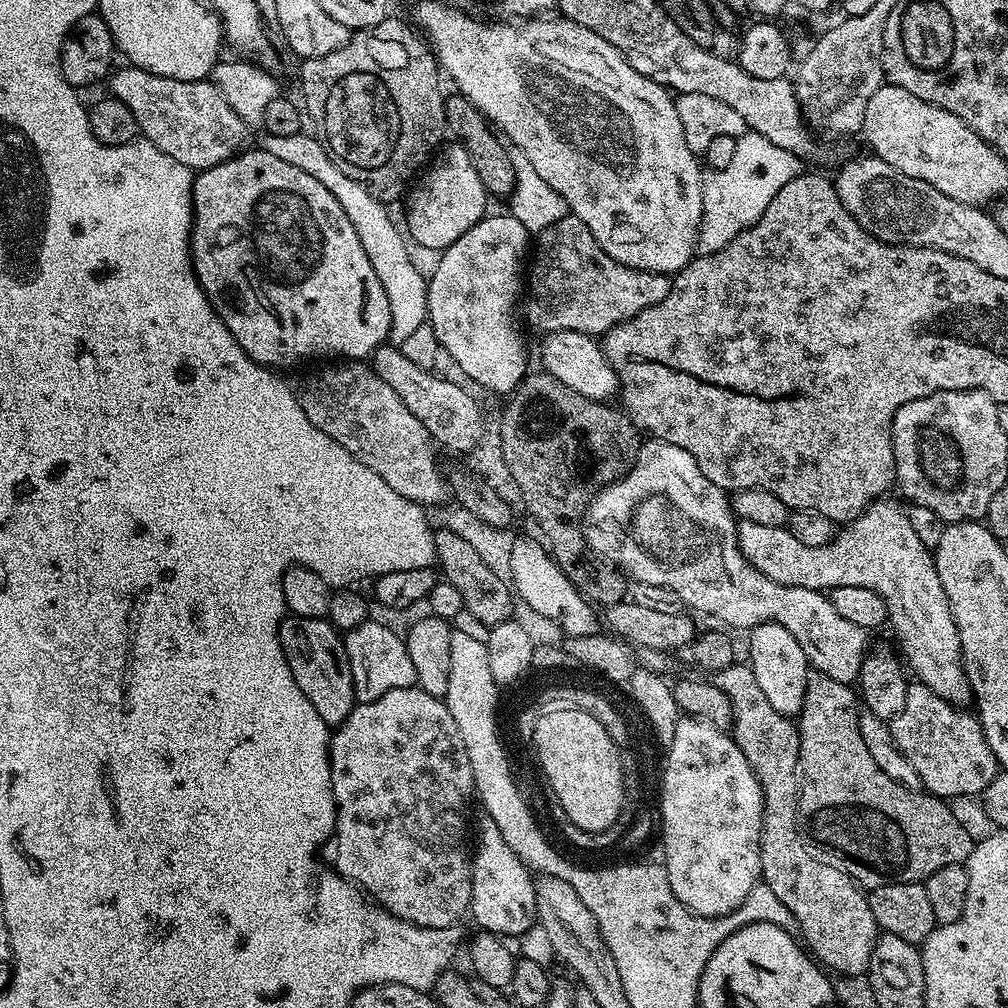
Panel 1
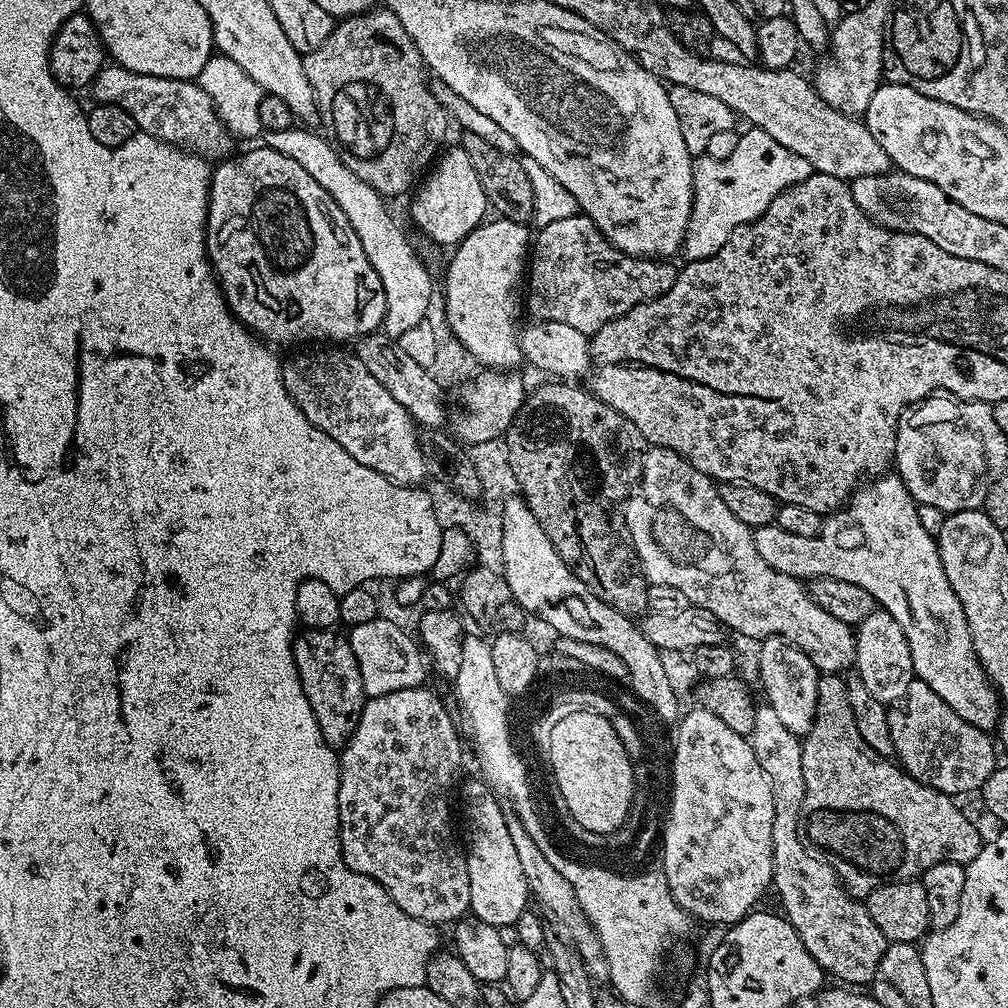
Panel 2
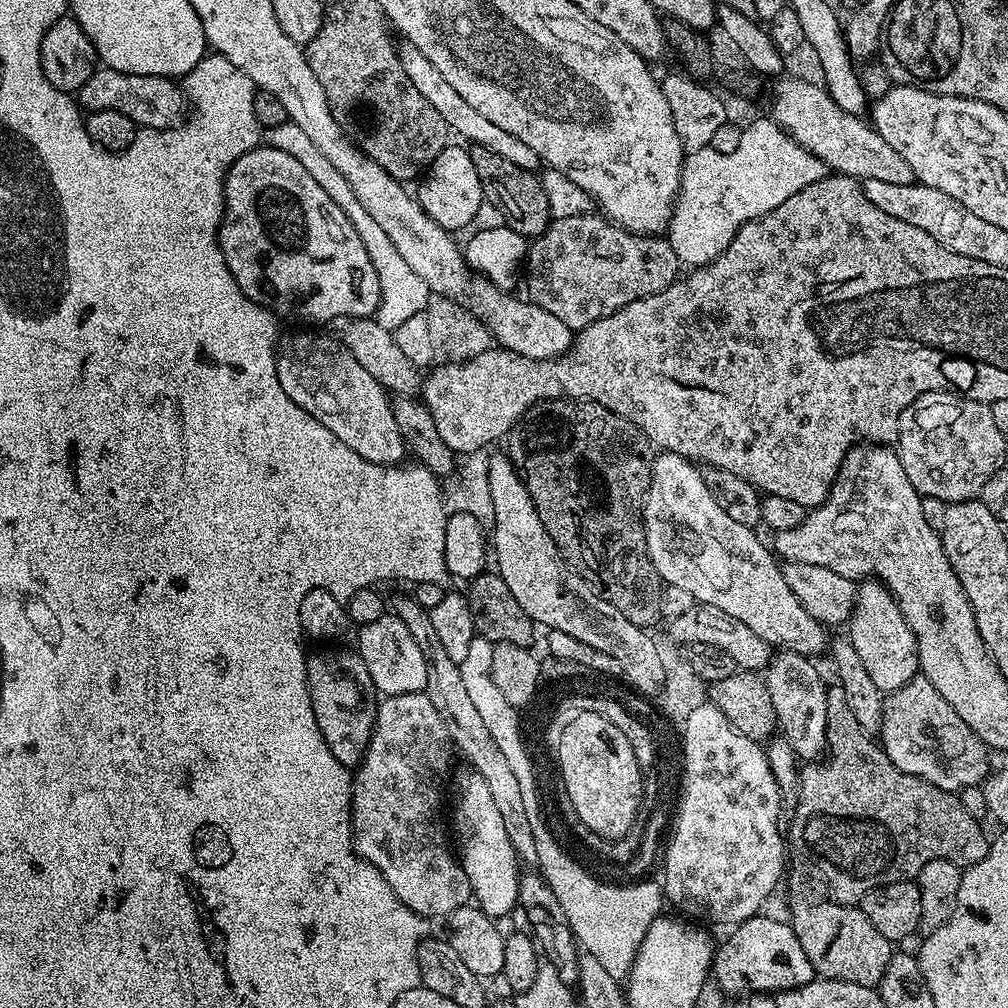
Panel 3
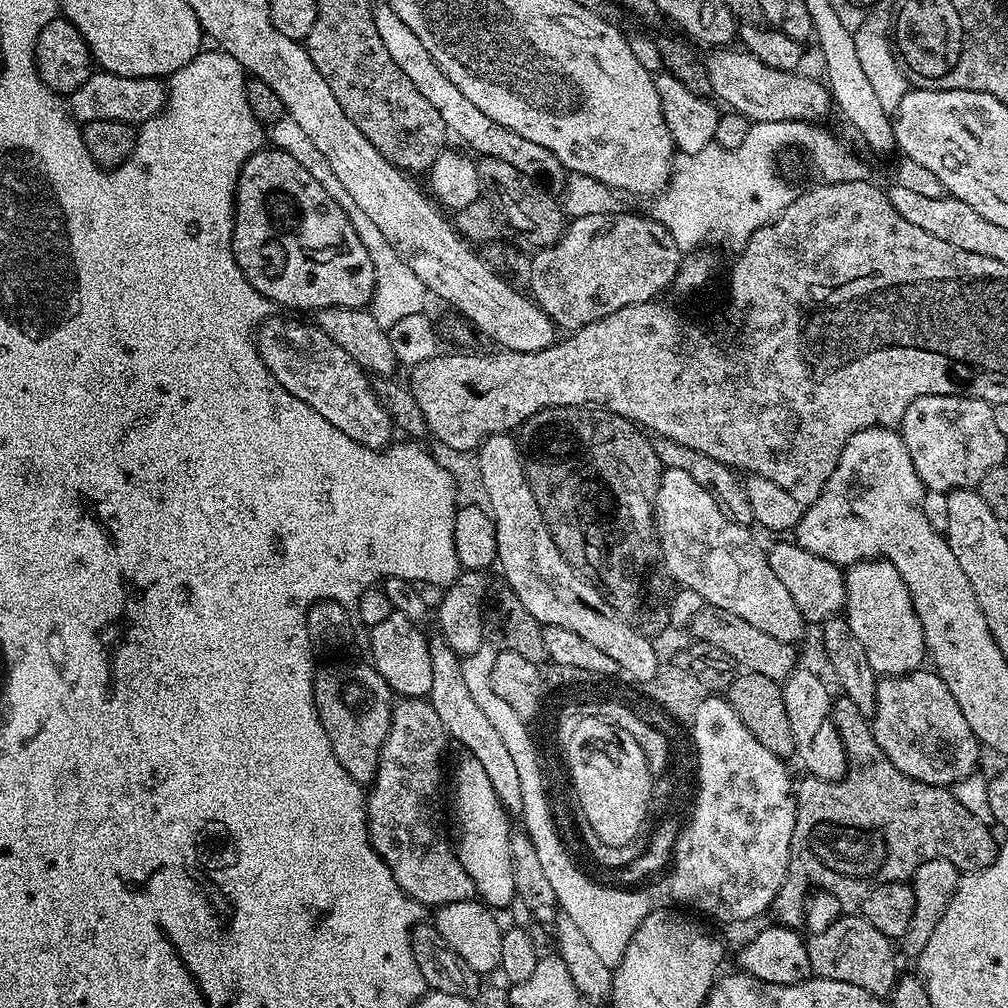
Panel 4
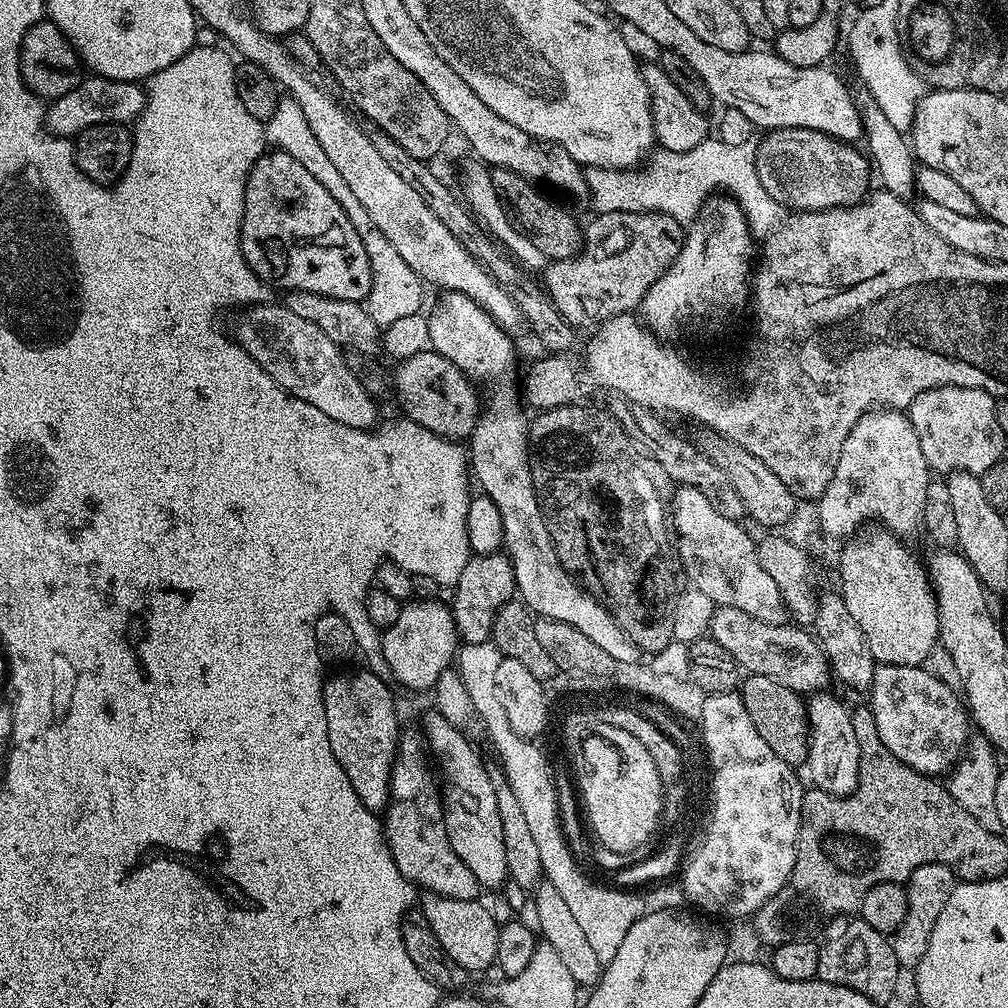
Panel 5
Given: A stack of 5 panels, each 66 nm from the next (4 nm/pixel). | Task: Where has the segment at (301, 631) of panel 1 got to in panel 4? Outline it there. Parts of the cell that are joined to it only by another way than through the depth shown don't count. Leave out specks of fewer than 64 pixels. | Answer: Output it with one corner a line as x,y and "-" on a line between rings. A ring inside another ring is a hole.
368,662
330,666
325,672
320,672
316,679
316,704
320,730
326,732
334,758
342,762
342,770
346,770
357,784
371,785
392,721
394,693
391,686

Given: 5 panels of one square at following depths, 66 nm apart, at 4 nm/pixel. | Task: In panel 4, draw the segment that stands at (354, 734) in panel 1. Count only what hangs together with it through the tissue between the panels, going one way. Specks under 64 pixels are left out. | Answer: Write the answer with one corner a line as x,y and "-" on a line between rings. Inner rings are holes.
397,699
376,777
366,792
369,842
382,862
390,866
394,882
411,900
425,906
462,902
476,896
474,882
462,870
462,862
458,862
456,849
450,843
445,821
440,821
440,759
444,756
444,740
442,722
427,699

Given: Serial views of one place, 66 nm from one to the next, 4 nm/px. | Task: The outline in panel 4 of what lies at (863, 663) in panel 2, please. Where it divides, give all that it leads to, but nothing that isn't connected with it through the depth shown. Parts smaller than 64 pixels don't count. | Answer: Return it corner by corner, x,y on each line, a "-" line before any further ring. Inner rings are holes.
863,560
844,572
844,585
848,625
854,638
862,642
862,650
866,650
866,659
877,677
906,676
917,671
926,660
924,631
902,574
889,560

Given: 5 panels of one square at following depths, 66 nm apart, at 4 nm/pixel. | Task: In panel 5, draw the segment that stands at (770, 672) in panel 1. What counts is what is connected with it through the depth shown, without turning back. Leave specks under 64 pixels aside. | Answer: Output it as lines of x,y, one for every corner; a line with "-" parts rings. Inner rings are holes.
817,690
807,697
806,707
808,709
808,758
806,769
808,776
815,787
828,792
831,796
848,796
856,789
858,774
860,773
860,751
858,750
858,738
854,738
854,724
851,711
840,705
836,696
831,696
831,691

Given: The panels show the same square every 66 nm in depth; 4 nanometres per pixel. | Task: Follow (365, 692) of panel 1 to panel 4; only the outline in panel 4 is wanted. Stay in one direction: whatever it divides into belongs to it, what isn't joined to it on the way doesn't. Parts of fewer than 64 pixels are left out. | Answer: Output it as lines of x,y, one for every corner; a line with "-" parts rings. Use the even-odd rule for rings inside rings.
392,612
390,618
378,622
367,633
368,648
372,651
370,663
393,693
400,698
424,698
430,690
429,637
420,633
421,625
406,618
401,612

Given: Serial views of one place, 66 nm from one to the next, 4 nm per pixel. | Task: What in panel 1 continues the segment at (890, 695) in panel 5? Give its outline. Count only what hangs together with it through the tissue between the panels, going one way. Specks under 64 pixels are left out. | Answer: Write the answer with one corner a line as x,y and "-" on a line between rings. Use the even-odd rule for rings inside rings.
909,683
906,706
902,706
902,710
890,721
890,727
898,750
902,752
911,766
914,766
921,785
933,796
941,798
953,798
952,796
979,797
986,790
986,786
990,786
990,782
996,777
997,760
986,742
979,719
971,711
946,702
924,684

